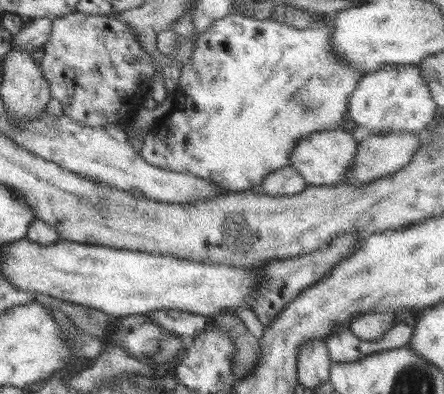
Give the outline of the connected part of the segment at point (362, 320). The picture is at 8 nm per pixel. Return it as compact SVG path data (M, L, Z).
M370 311L350 317L350 331L364 343L379 340L395 325L395 317L384 311Z

